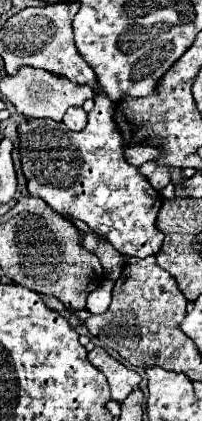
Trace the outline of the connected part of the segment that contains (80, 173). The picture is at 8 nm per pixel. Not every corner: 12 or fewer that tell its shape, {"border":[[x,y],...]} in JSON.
{"border":[[101,91],[81,133],[19,123],[27,189],[123,255],[155,255],[163,197]]}

